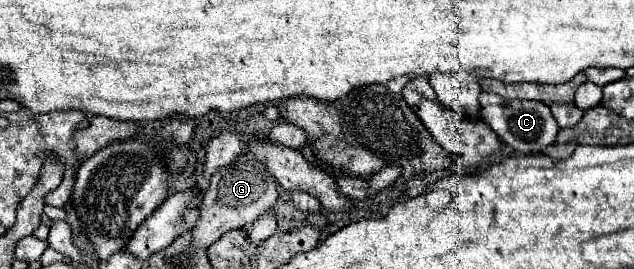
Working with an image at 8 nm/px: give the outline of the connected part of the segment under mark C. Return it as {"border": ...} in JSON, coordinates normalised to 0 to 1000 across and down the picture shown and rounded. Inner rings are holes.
{"border":[[[760,346],[757,353],[757,398],[760,398],[760,442],[770,472],[776,472],[776,487],[782,487],[782,502],[804,539],[811,561],[823,561],[830,576],[836,569],[855,569],[864,539],[871,539],[877,524],[880,502],[880,457],[868,420],[868,398],[852,383],[852,375],[801,375],[789,353],[776,353],[776,346]]]}

